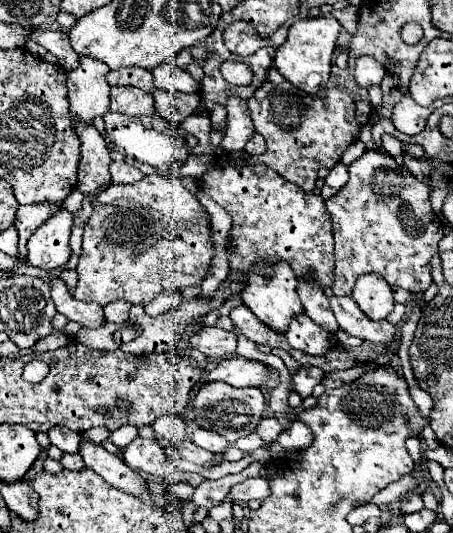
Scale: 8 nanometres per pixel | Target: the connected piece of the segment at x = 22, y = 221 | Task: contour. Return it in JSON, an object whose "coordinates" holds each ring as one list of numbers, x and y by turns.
{"coordinates":[[26,205,20,207,16,213,16,229,18,229,18,247,20,247,20,259,26,259,26,241,34,233,38,225,42,225,52,213,56,213,60,205]]}

